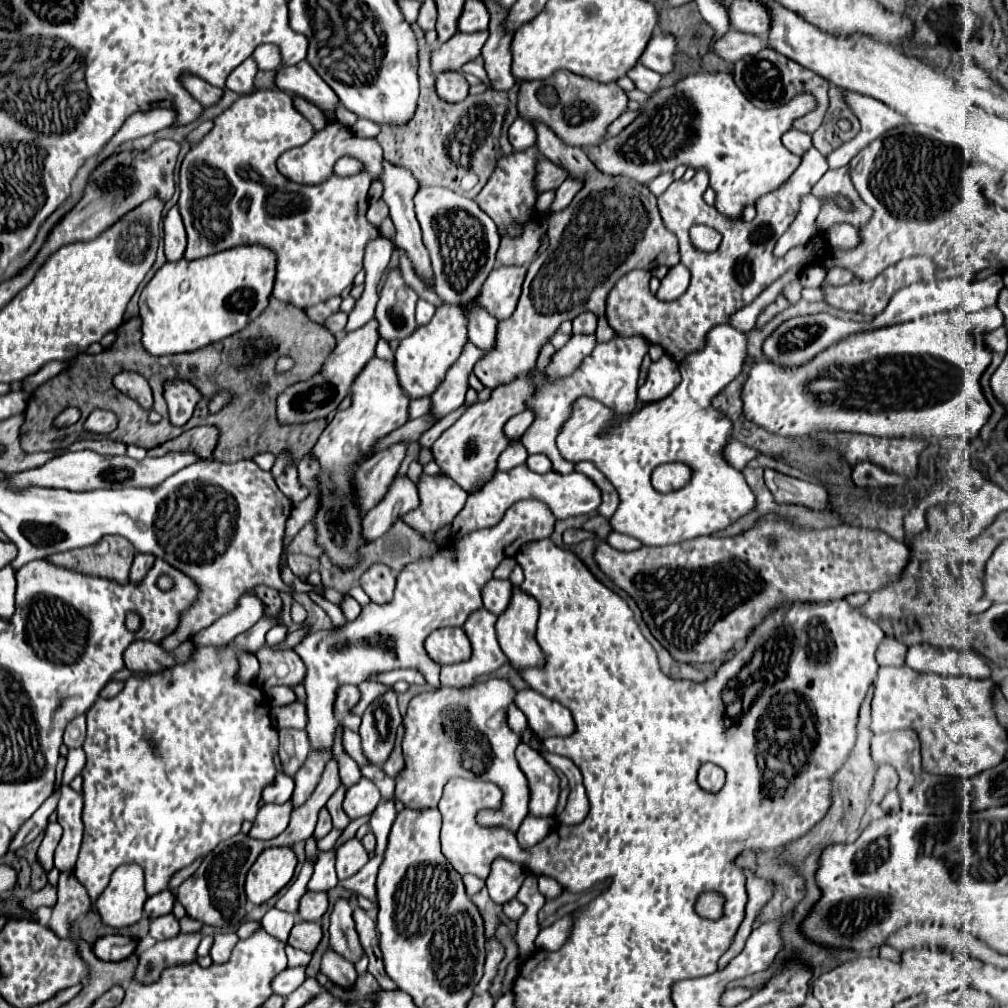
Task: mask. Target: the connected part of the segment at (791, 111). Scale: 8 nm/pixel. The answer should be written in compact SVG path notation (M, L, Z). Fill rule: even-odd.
M696 72L680 78L672 86L660 86L650 98L648 106L640 110L636 120L626 126L618 136L606 138L598 146L588 150L588 158L608 174L620 174L632 178L640 184L654 180L664 172L672 172L680 164L704 168L709 175L709 187L714 188L716 199L714 206L724 212L724 216L740 218L740 212L746 204L754 204L756 198L780 188L796 172L802 158L788 152L780 136L792 128L792 122L816 108L816 98L812 92L798 92L788 104L776 106L770 110L756 108L744 94L736 88L728 72Z

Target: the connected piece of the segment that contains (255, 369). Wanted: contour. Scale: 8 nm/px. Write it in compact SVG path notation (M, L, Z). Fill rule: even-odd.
M270 298L268 308L250 322L244 330L238 334L232 334L220 342L214 342L210 346L200 348L198 352L186 352L186 354L172 354L172 356L148 356L146 350L140 346L140 324L142 320L130 318L116 330L116 340L110 348L106 348L100 354L78 354L72 364L62 370L58 376L48 380L44 386L40 386L28 400L28 406L24 410L24 424L20 428L20 440L22 450L32 452L54 452L54 450L68 450L74 442L86 438L86 430L82 428L82 422L86 416L96 410L104 408L118 416L118 428L106 436L90 434L92 440L108 438L124 444L136 444L142 448L154 448L166 440L176 438L180 432L200 426L200 424L214 424L220 428L220 440L218 440L218 456L220 462L238 462L238 460L250 460L252 456L260 452L272 452L280 454L282 450L290 450L294 460L300 460L306 452L312 450L318 436L322 434L326 422L310 422L308 426L280 426L276 422L276 396L290 384L300 382L304 378L310 378L320 370L324 364L324 358L334 350L336 340L334 336L322 326L314 324L306 318L304 310L296 306L288 306L286 302L280 302L276 298ZM290 354L296 362L294 370L286 374L276 374L274 364L278 356ZM132 370L142 374L154 392L154 410L162 416L158 424L148 422L148 414L128 396L124 396L120 390L114 388L112 378L122 372ZM170 380L188 380L192 386L196 386L202 394L202 400L196 404L196 410L192 418L186 422L186 426L178 428L172 426L168 420L166 400L164 400L164 384ZM258 382L268 382L268 388L264 392L256 390ZM218 390L228 390L232 394L232 400L216 414L208 410L210 396L214 396ZM68 406L74 406L80 410L80 420L68 428L56 428L54 418ZM66 436L78 436L78 440L64 440Z

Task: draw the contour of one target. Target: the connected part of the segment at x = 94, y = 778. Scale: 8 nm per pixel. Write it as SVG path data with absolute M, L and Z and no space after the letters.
M226 644L226 646L198 646L192 650L188 662L174 664L172 668L164 668L160 672L132 672L132 676L126 680L126 684L118 696L108 698L108 700L98 698L94 702L92 710L88 710L88 734L86 734L86 742L82 746L86 752L86 766L82 768L84 840L82 840L78 862L74 866L74 874L86 886L88 896L92 900L96 900L102 894L102 890L110 882L110 874L122 864L138 864L144 868L146 892L150 896L156 892L162 892L162 890L166 890L168 880L176 870L190 866L200 856L206 856L220 842L238 834L244 820L250 820L250 822L254 820L258 806L260 806L260 790L266 784L270 784L278 772L276 764L274 764L274 756L278 754L278 730L272 726L268 696L256 682L240 682L238 668L240 668L240 662L238 662L238 654L236 654L234 646L230 646L230 644Z

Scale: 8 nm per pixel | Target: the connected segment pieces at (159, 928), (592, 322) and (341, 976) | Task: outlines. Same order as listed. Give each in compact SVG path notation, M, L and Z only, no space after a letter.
M164 914L150 922L150 936L154 940L172 938L172 934L178 934L178 932L180 932L180 926L178 926L178 918L174 914Z
M580 314L580 318L572 320L572 326L574 326L574 334L582 334L582 336L594 334L596 332L596 316L594 314Z
M328 948L322 956L322 972L334 980L336 984L344 986L344 988L350 988L356 980L356 970L354 970L354 964L350 960L346 960L342 954L334 952L332 948Z

